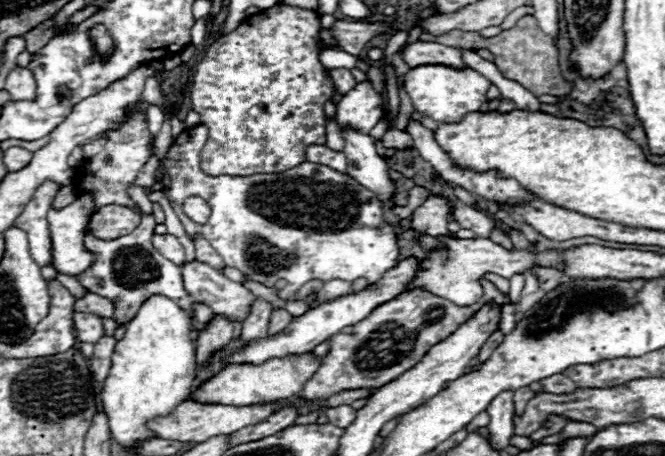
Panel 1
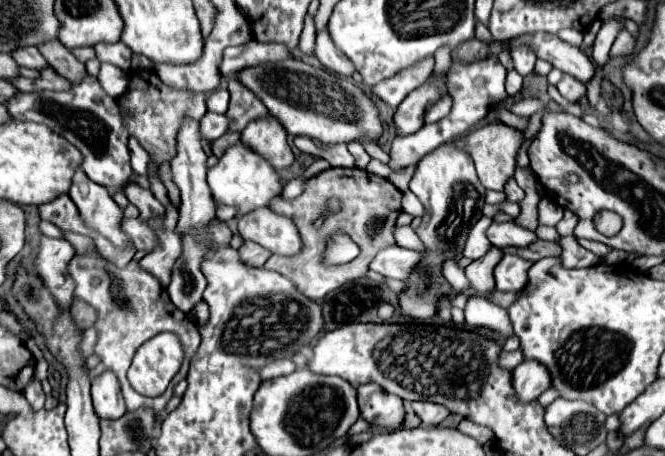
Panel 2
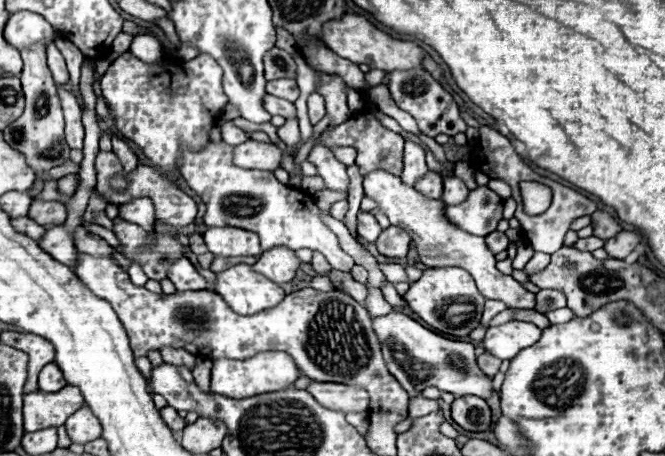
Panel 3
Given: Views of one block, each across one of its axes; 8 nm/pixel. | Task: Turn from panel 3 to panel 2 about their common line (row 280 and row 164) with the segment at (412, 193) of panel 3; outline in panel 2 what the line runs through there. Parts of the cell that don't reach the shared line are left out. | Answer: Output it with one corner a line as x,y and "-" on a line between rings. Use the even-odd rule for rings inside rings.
488,122
484,126
468,132
462,140
458,140
458,146
466,148
470,152
482,184
490,190
502,192
506,182
514,176
516,156
518,156
518,150
520,150
522,142
524,142
524,132
522,130
516,130
516,128
506,126
502,122

